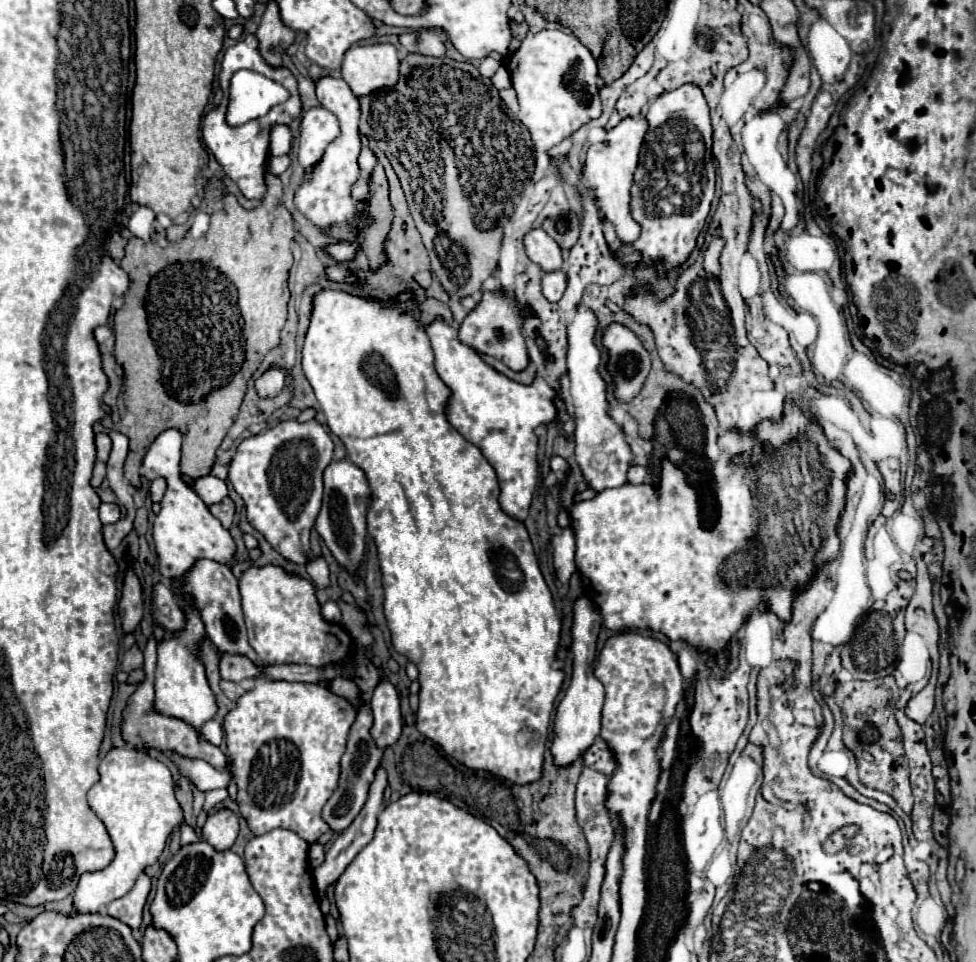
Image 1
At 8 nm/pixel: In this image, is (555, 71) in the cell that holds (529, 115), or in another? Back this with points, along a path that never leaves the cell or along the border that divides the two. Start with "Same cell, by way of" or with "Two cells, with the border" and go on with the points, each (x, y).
Same cell, by way of (551, 97)

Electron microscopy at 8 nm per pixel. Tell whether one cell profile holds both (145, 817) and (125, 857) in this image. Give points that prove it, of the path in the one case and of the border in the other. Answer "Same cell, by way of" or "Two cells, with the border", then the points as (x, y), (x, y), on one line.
Same cell, by way of (125, 844)

